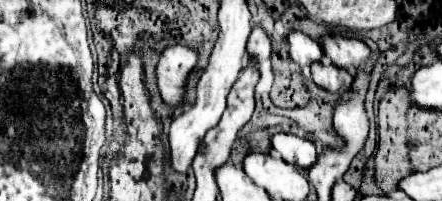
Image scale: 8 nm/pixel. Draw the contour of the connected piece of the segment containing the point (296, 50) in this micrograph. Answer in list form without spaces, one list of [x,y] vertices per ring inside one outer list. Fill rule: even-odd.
[[[297,30],[291,32],[291,34],[287,36],[287,40],[289,40],[291,60],[303,68],[303,74],[305,74],[305,76],[309,76],[311,64],[321,62],[321,58],[323,58],[323,48],[321,48],[315,40],[311,40],[307,34],[297,32]]]

